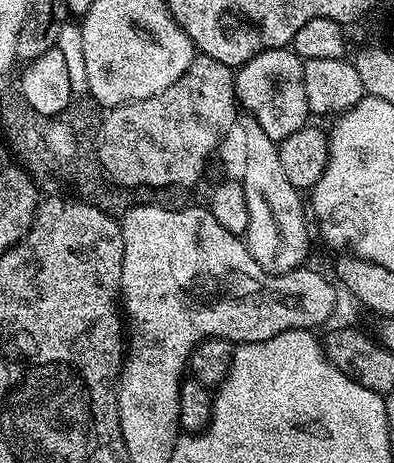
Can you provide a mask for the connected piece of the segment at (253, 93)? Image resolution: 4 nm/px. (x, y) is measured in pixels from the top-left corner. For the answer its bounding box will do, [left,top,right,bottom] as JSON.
[235,47,310,142]

